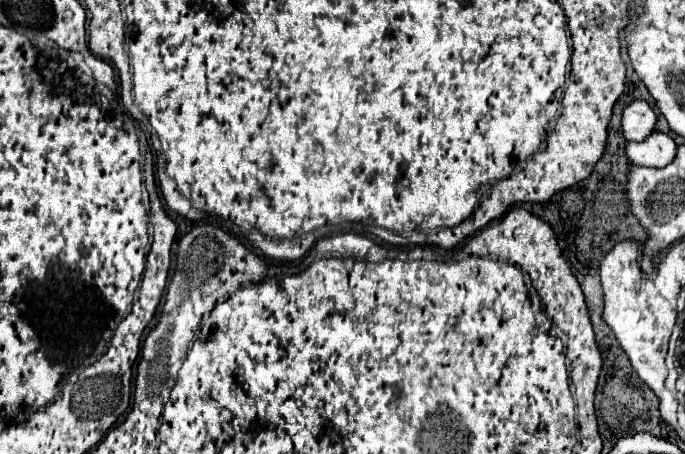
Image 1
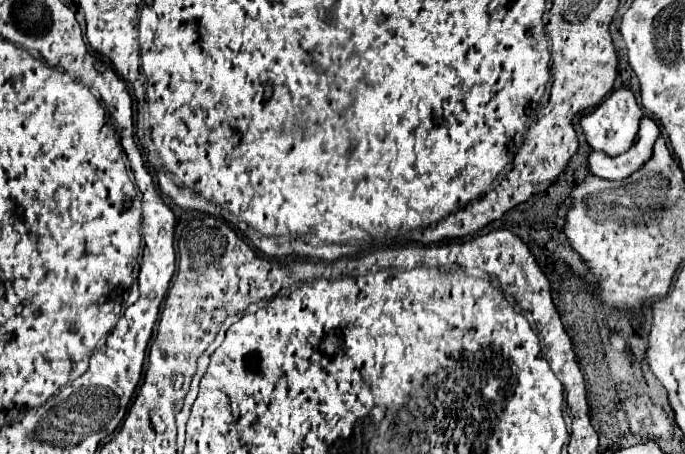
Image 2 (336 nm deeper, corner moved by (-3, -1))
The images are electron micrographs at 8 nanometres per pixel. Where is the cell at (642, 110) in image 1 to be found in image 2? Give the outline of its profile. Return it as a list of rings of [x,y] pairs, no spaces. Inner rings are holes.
[[[617,89],[593,113],[581,119],[581,127],[587,135],[587,143],[595,151],[605,151],[607,155],[619,155],[623,151],[629,151],[629,147],[635,143],[641,117],[643,117],[643,111],[637,105],[635,95],[629,89]]]

